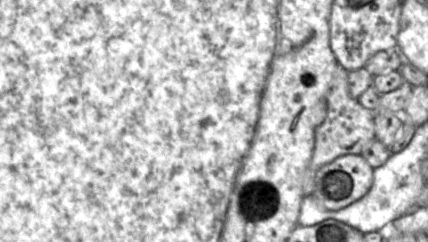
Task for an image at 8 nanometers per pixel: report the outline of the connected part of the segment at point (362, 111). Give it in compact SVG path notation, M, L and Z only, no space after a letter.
M338 62L326 93L327 115L324 121L315 129L315 146L310 165L303 181L303 196L312 195L315 190L315 179L318 170L346 155L361 155L363 147L375 137L375 114L365 109L357 99L351 97L348 91L348 72Z

